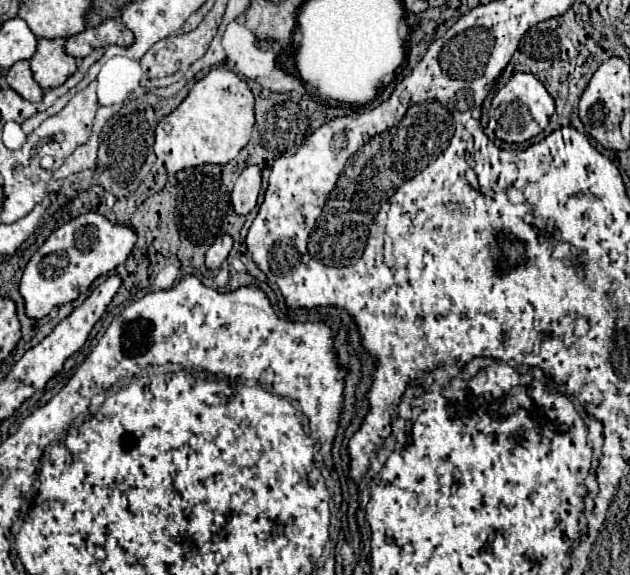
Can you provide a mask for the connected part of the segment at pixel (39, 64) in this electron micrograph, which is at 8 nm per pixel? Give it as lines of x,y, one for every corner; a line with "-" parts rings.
64,38
38,40
36,52
30,58
34,80
42,90
60,86
76,70
76,60
64,52

